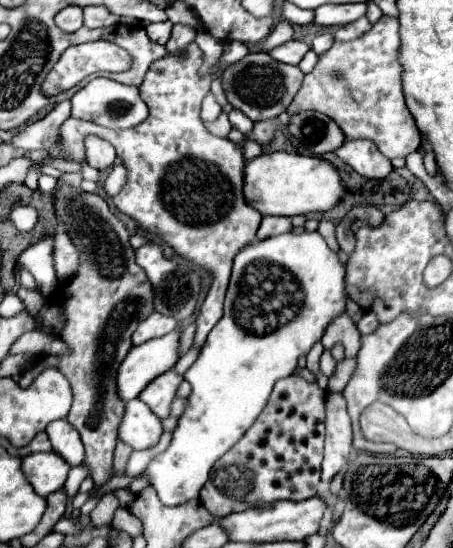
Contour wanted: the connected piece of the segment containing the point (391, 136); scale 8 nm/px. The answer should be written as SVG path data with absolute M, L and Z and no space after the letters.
M382 17L372 31L360 39L334 43L312 73L304 77L302 89L288 105L288 113L318 111L328 115L344 131L346 139L372 139L388 157L406 157L420 147L420 133L408 113L402 93L402 67L398 65L400 35L398 19Z

